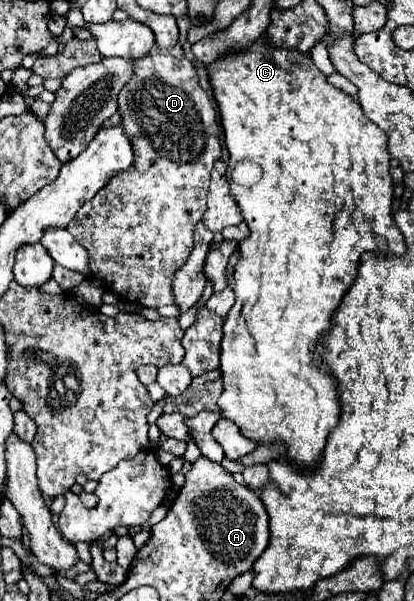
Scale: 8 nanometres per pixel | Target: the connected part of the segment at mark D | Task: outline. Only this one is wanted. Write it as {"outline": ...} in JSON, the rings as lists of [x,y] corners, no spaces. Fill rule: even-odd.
{"outline":[[[150,53],[136,61],[130,83],[118,93],[118,113],[132,141],[134,163],[126,173],[114,175],[110,185],[102,187],[102,191],[86,201],[66,229],[90,253],[90,275],[94,279],[104,281],[108,291],[128,303],[156,309],[174,303],[174,273],[186,263],[192,251],[194,225],[206,211],[210,171],[222,153],[220,125],[216,121],[216,109],[198,85],[192,63],[186,57],[172,57],[170,53]]]}

